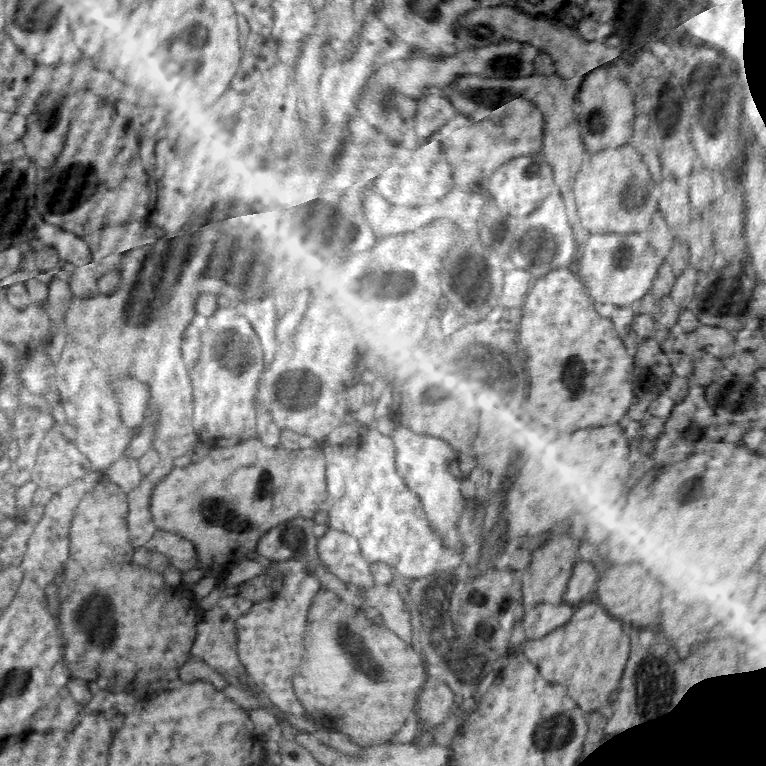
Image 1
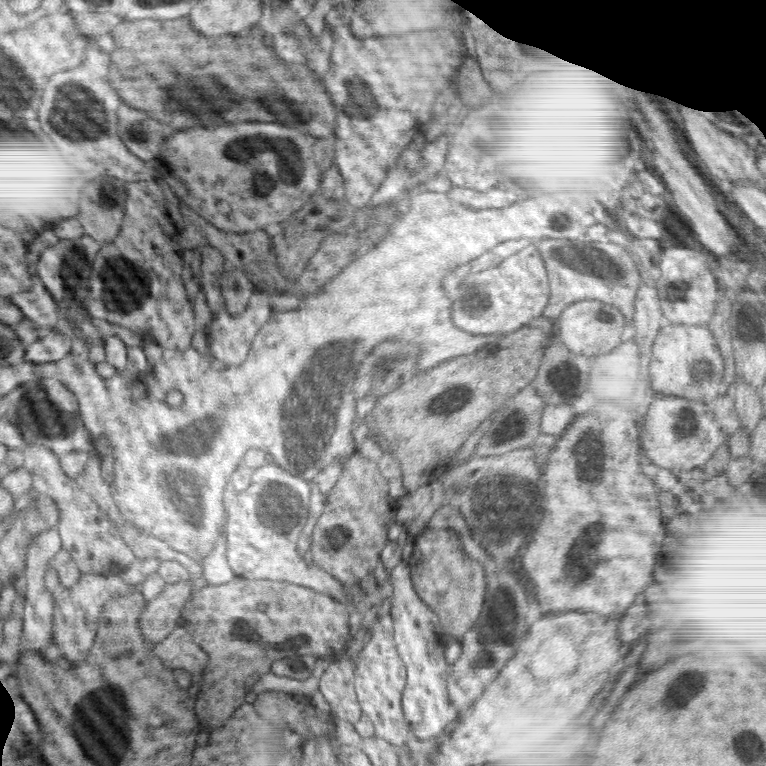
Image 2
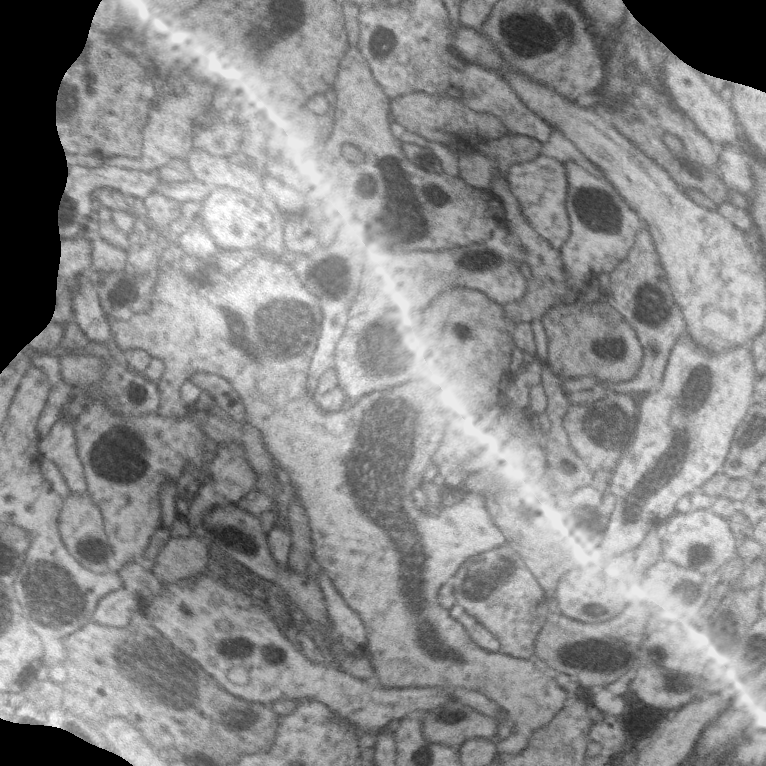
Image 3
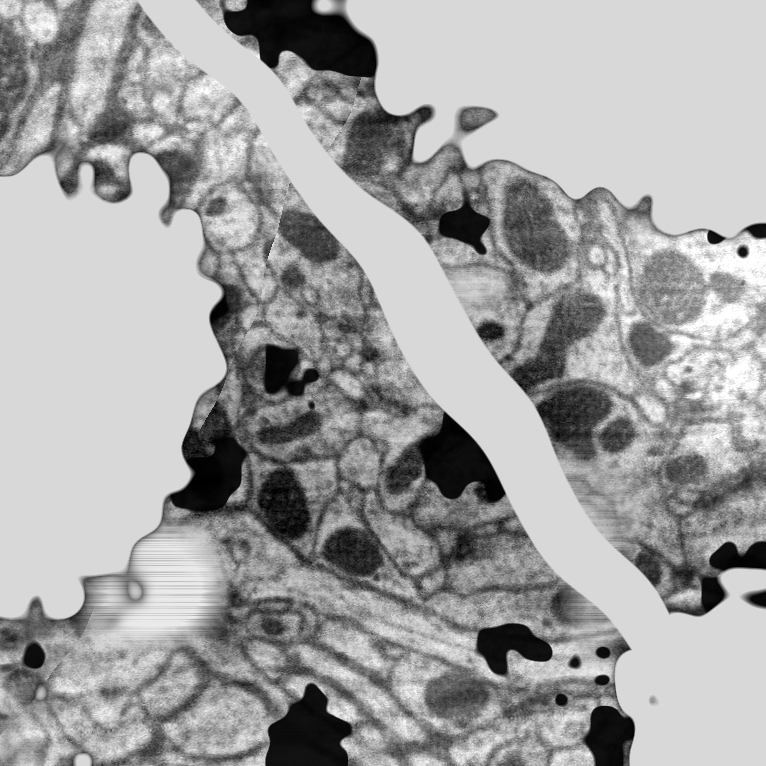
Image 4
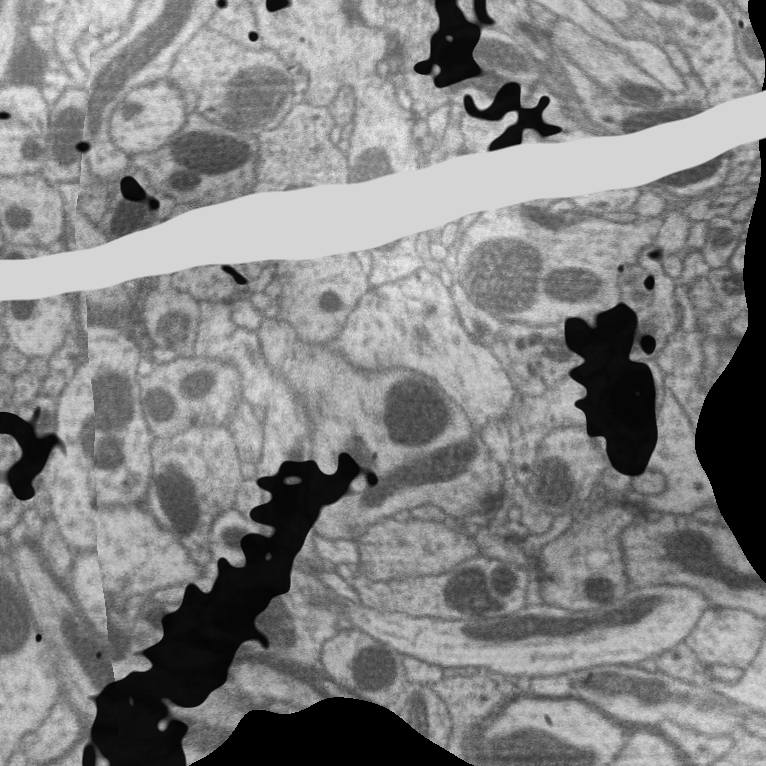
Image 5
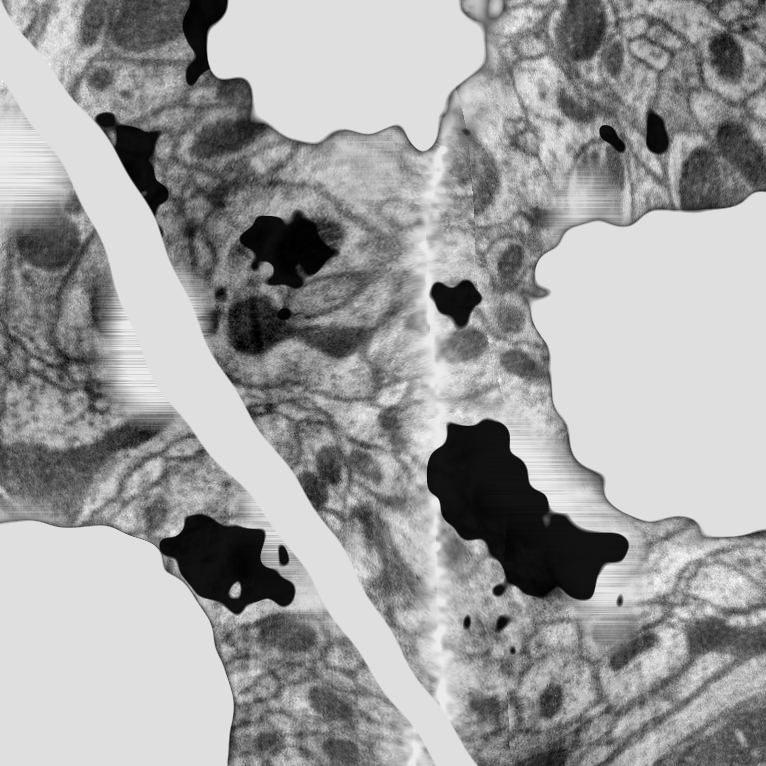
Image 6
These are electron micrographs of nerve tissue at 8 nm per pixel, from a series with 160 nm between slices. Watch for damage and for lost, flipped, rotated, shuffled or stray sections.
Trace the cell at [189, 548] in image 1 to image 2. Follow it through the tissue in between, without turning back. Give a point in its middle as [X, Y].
[176, 652]

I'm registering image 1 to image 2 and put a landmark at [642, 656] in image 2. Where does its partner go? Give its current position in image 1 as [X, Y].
[647, 474]

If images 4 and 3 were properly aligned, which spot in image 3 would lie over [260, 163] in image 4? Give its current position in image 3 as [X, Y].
[526, 627]

